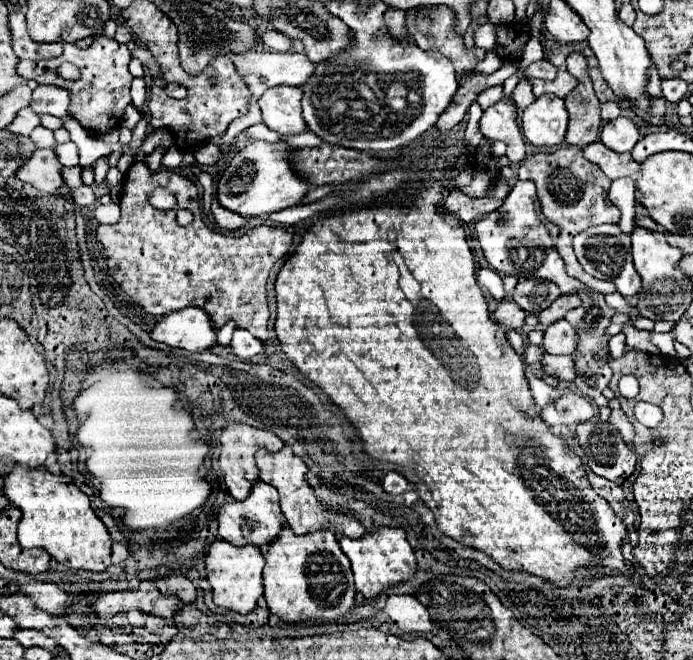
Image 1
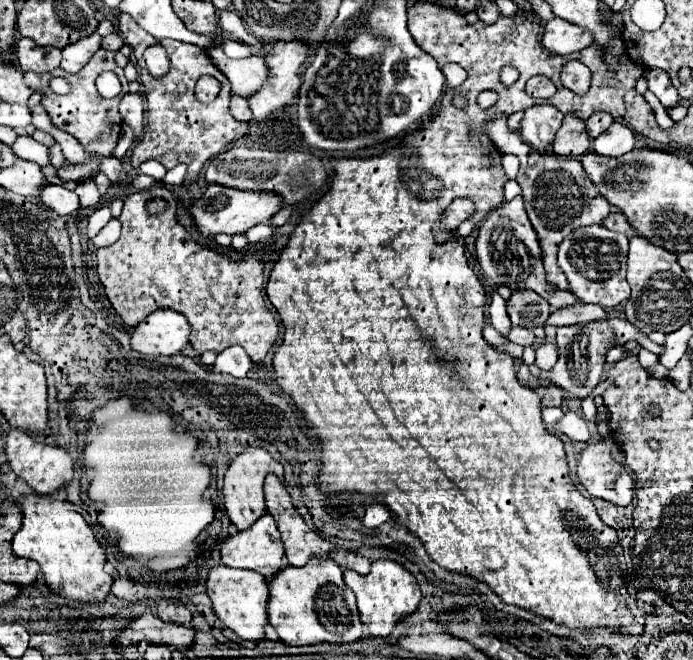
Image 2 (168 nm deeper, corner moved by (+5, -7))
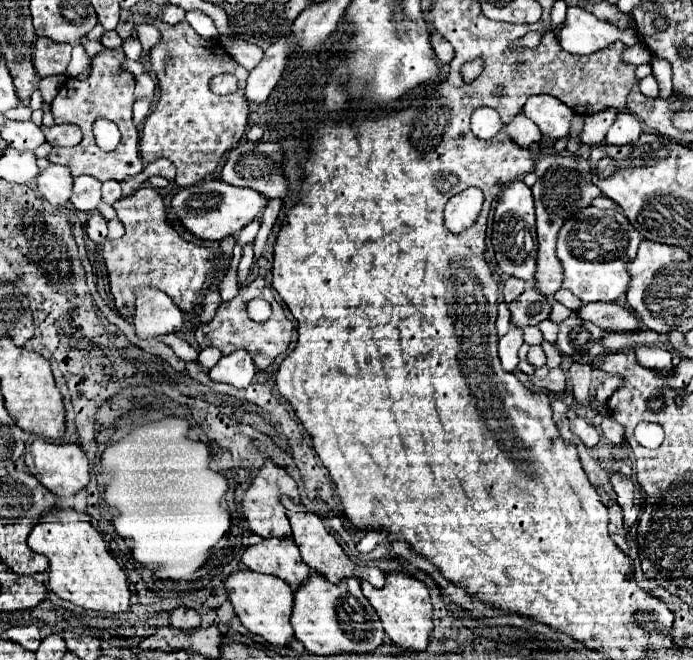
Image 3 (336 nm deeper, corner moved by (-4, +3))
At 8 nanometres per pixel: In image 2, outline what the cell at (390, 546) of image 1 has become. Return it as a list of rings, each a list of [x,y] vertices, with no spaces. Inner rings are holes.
[[[392,560],[372,562],[372,570],[368,576],[360,576],[352,570],[344,570],[344,582],[356,594],[360,620],[368,626],[374,638],[390,638],[394,626],[412,612],[416,612],[418,602],[422,598],[416,578],[408,570],[404,570],[398,562]]]

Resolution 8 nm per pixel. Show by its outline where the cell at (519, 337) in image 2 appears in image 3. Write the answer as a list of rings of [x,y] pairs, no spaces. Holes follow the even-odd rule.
[[[525,326],[523,332],[525,332],[525,342],[527,342],[529,346],[533,346],[533,344],[541,344],[541,342],[545,340],[543,334],[541,334],[541,330],[539,330],[537,326]]]

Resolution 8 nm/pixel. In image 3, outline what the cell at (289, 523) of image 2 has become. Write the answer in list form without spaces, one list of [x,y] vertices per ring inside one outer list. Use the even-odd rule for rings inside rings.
[[[283,496],[281,504],[285,506],[287,518],[291,522],[293,528],[293,538],[301,550],[301,558],[303,562],[307,562],[315,572],[321,572],[325,578],[329,578],[331,582],[339,582],[339,578],[347,578],[347,576],[355,576],[355,578],[365,578],[367,582],[373,582],[373,586],[383,586],[385,584],[385,576],[379,568],[375,566],[355,566],[347,554],[343,552],[343,548],[339,546],[339,542],[325,530],[323,522],[319,516],[315,514],[307,514],[305,510],[301,510],[301,506],[297,506],[291,498]]]

